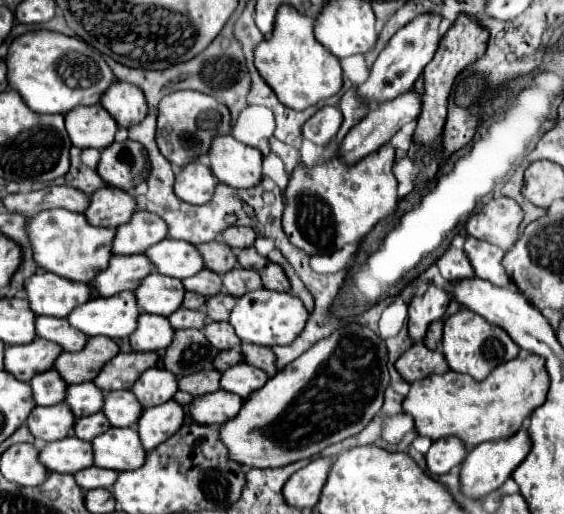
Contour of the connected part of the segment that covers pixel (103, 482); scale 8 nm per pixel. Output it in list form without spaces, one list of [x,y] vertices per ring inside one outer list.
[[[87,467],[83,471],[75,473],[75,481],[79,487],[83,487],[85,491],[89,489],[109,489],[111,483],[115,483],[117,473],[115,471],[101,471],[99,467]]]

